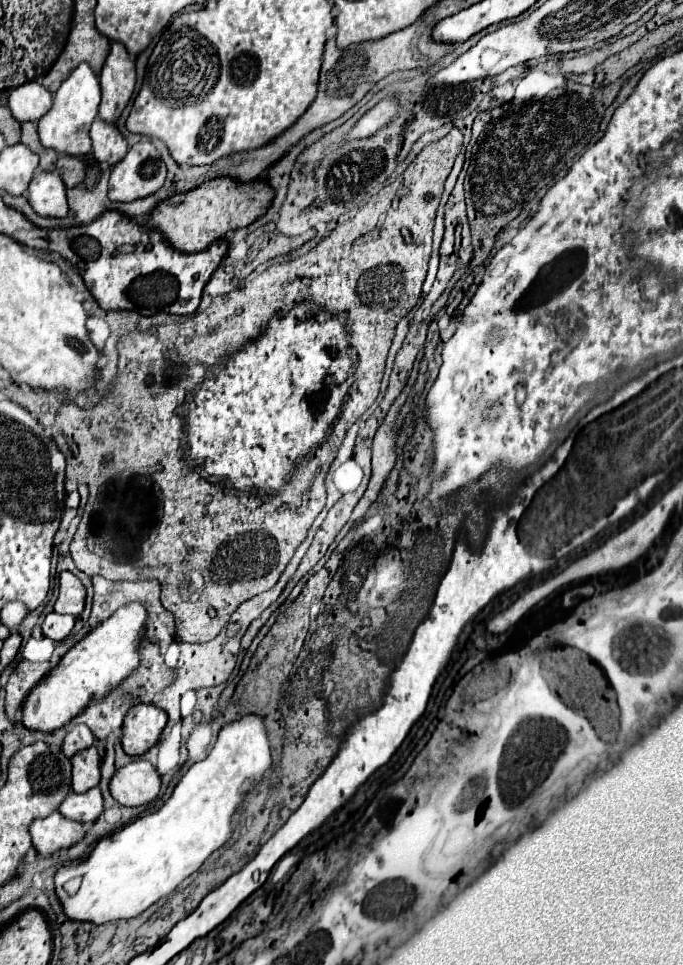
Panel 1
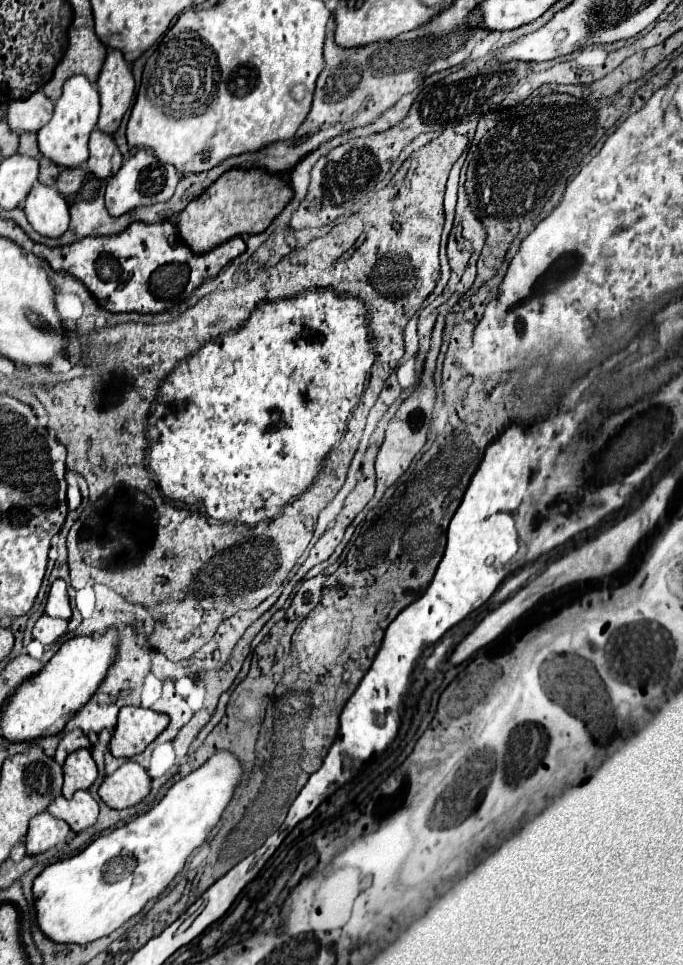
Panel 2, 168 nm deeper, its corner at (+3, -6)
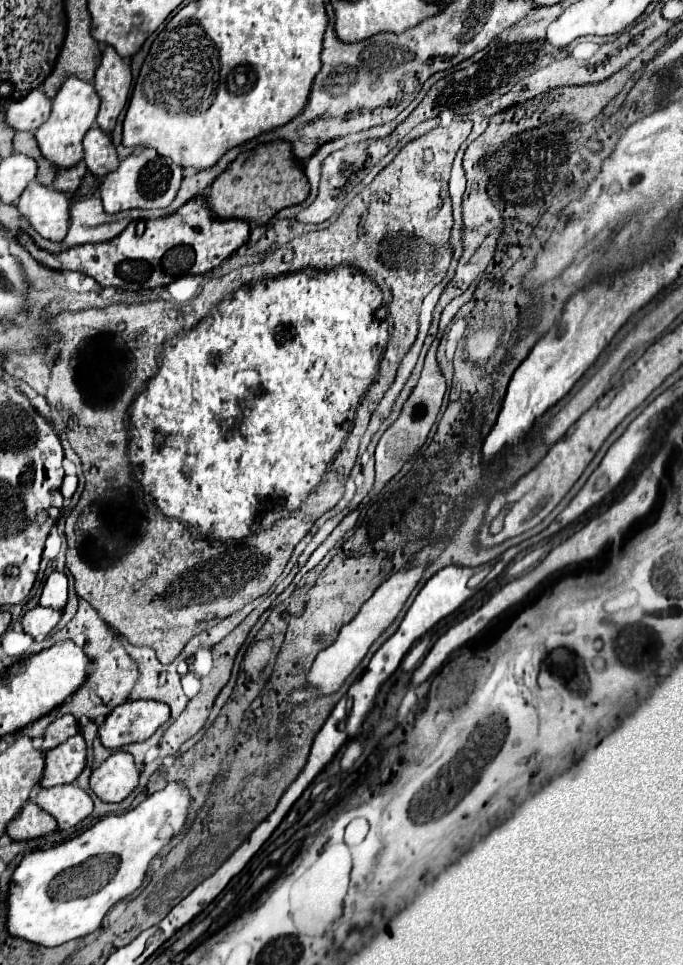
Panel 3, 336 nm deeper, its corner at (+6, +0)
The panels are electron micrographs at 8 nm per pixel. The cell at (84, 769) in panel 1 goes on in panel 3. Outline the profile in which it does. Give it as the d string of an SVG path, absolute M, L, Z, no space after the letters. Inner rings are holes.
M81 734L61 742L57 748L45 752L45 770L39 786L53 788L71 784L85 768L85 740Z

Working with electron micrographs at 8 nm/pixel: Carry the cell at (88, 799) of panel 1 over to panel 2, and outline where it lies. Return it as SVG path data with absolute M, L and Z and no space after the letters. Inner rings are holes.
M78 790L72 800L66 800L62 796L58 796L50 806L48 812L54 818L64 820L66 824L70 824L72 832L82 832L88 826L92 826L98 818L98 802L90 796L90 792L86 790Z

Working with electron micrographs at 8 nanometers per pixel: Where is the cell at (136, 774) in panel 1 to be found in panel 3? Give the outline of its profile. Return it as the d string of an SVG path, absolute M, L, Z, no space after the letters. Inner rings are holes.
M113 752L99 768L93 770L89 786L95 796L103 802L125 800L139 782L139 770L135 768L133 756L129 752Z

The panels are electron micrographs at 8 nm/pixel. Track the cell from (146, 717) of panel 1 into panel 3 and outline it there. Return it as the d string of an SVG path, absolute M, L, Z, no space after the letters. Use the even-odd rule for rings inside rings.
M127 700L99 726L99 740L105 748L117 750L125 744L147 740L167 720L167 704L157 700Z

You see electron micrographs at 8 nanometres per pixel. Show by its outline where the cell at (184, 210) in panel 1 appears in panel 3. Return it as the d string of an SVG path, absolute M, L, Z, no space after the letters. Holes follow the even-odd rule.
M277 140L243 152L213 184L207 196L211 212L219 218L243 218L247 222L267 224L279 210L301 204L309 196L307 176L293 156L291 142Z

